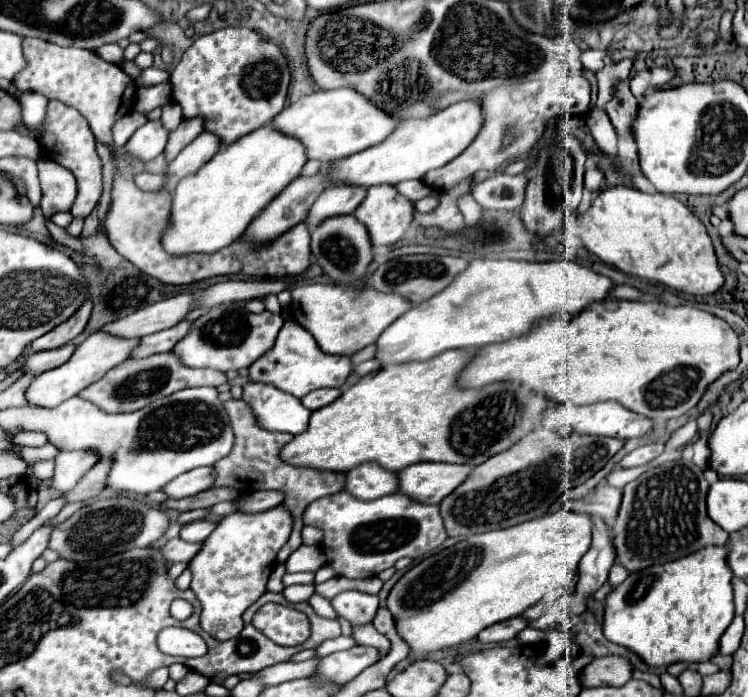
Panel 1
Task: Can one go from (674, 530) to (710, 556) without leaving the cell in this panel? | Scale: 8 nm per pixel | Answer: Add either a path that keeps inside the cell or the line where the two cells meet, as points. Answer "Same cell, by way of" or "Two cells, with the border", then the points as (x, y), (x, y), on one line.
Two cells, with the border (638, 571), (681, 559), (686, 557), (686, 555), (691, 555), (694, 551), (699, 551), (710, 545), (722, 546), (727, 544)

